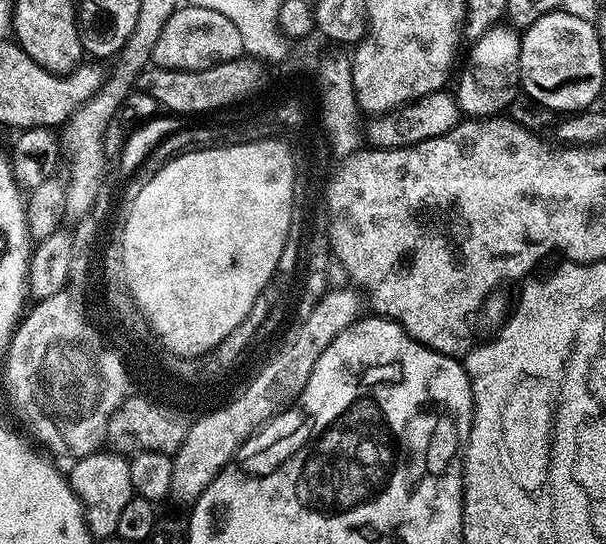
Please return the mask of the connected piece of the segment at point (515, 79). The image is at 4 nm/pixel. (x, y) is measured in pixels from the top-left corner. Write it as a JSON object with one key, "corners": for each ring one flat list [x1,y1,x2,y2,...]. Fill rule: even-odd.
{"corners":[[497,25,479,36,477,43,480,44,472,51,472,64,461,73,454,94,461,112,481,121,507,112,508,106,521,94,520,35,511,26]]}

